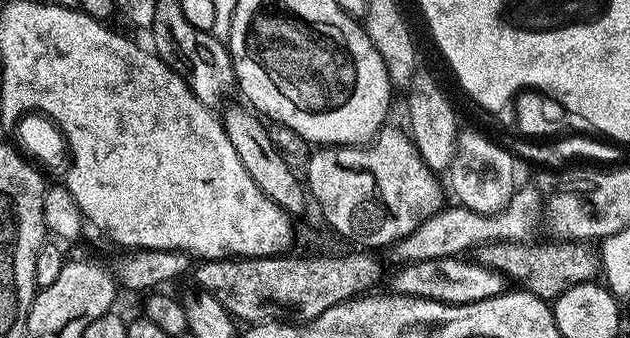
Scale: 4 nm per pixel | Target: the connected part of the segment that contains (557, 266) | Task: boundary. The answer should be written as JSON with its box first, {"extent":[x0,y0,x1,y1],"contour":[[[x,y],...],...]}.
{"extent":[477,242,600,302],"contour":[[[496,242],[483,244],[477,249],[477,263],[505,276],[507,281],[514,280],[519,289],[536,294],[536,298],[547,302],[558,299],[564,290],[572,290],[572,286],[593,281],[599,275],[600,264],[582,242],[565,242],[566,244],[538,244],[539,242]]]}

